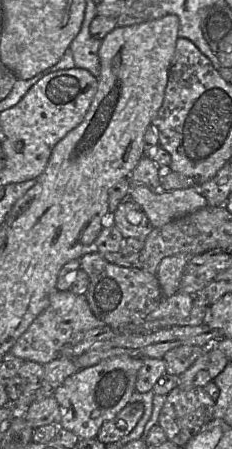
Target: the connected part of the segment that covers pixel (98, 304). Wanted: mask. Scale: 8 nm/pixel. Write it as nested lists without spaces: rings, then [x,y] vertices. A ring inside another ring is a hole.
[[[97,251],[83,255],[80,258],[80,265],[90,279],[85,297],[91,311],[105,325],[113,329],[141,324],[158,308],[164,298],[156,275],[146,270],[111,264]]]

